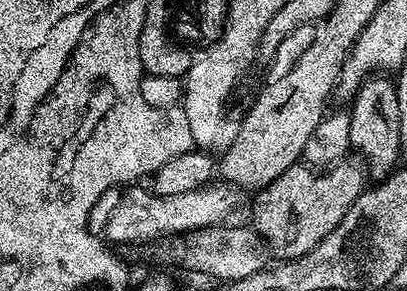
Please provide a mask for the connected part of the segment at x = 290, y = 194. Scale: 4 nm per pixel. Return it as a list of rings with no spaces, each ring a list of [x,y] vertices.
[[[340,160],[326,171],[312,171],[303,163],[294,165],[254,194],[250,224],[276,258],[290,259],[313,251],[345,219],[345,211],[353,207],[365,188],[362,167],[347,160]]]

